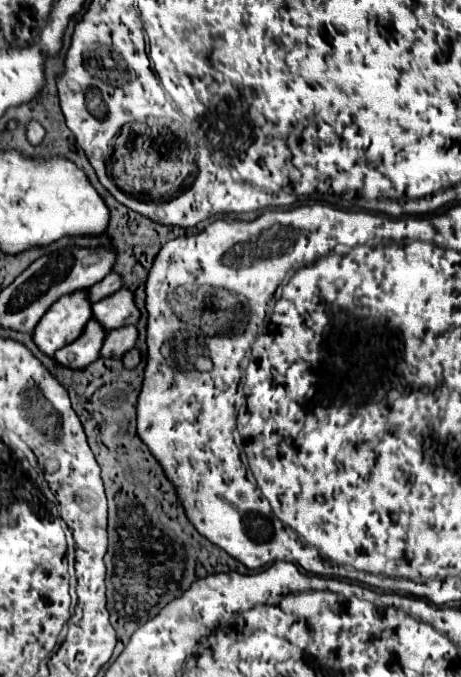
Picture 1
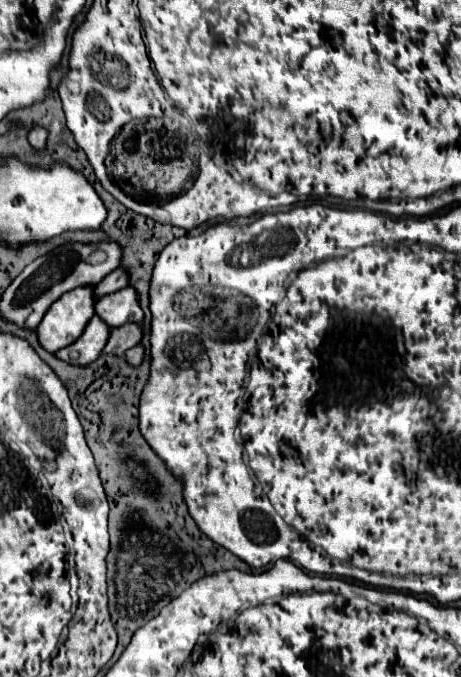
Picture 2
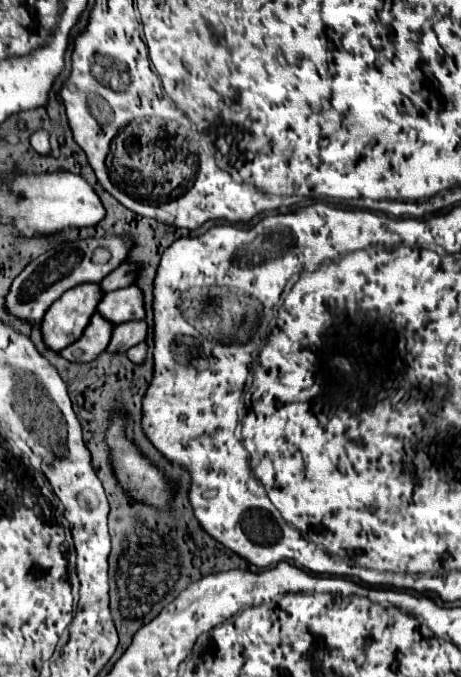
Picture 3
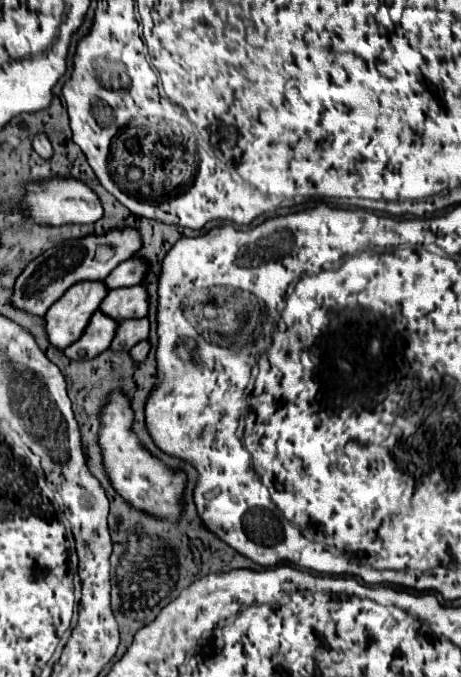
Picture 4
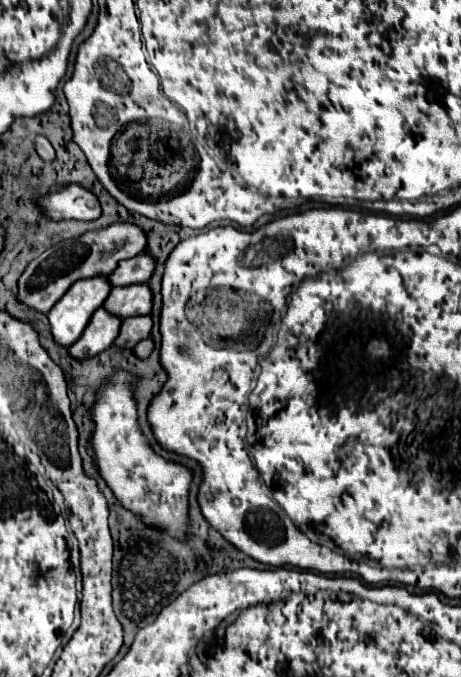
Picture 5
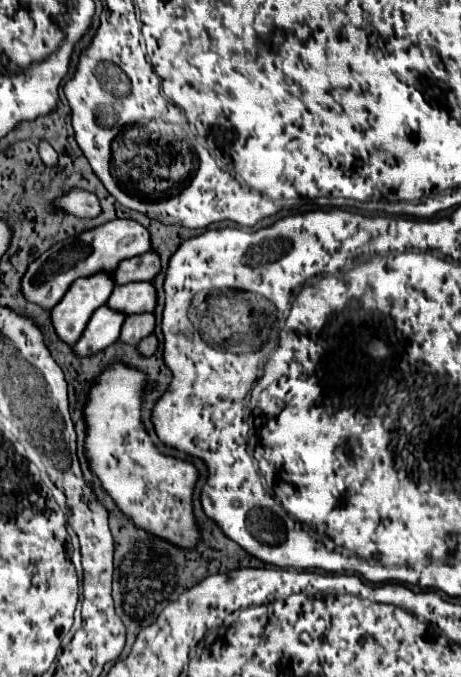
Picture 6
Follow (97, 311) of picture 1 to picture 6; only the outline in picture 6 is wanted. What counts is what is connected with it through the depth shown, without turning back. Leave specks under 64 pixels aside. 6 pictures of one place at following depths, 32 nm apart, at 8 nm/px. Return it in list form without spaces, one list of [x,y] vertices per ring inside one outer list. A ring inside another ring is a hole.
[[[150,282],[148,284],[116,286],[114,292],[110,294],[106,306],[116,312],[122,312],[124,316],[152,312],[156,306],[156,290]]]

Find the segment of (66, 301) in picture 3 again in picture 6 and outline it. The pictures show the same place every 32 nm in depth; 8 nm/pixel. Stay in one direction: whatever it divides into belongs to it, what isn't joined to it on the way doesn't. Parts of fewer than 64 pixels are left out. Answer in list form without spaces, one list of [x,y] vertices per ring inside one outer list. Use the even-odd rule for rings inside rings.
[[[100,272],[90,278],[78,278],[64,298],[50,310],[56,336],[64,344],[76,344],[94,310],[106,304],[112,294],[112,274]]]

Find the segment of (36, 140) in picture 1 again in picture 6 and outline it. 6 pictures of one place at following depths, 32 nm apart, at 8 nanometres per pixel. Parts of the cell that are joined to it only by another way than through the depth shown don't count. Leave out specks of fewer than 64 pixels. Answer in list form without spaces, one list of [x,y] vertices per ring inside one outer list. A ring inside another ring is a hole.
[[[40,140],[40,142],[38,142],[38,154],[40,154],[40,158],[42,158],[42,162],[44,162],[46,166],[56,166],[58,154],[56,154],[56,150],[54,150],[46,140]]]

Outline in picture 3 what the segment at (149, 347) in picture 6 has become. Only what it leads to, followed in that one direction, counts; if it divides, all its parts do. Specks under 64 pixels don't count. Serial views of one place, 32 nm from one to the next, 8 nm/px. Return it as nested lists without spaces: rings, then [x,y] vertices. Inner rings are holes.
[[[144,342],[136,344],[134,348],[130,348],[130,350],[126,352],[126,356],[128,356],[134,364],[142,364],[144,358],[146,358],[146,344],[144,344]]]

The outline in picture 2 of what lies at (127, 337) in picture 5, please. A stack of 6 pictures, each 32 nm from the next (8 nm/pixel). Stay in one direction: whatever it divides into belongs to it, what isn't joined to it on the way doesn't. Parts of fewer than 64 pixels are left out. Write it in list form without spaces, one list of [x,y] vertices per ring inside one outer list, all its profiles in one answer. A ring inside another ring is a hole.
[[[124,324],[120,328],[112,328],[110,338],[102,352],[112,356],[124,356],[124,352],[136,346],[140,338],[142,338],[142,328],[138,324]]]

